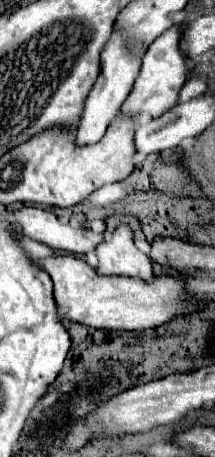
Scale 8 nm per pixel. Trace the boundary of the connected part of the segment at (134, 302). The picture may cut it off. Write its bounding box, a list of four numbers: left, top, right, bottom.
[33,255,197,331]

